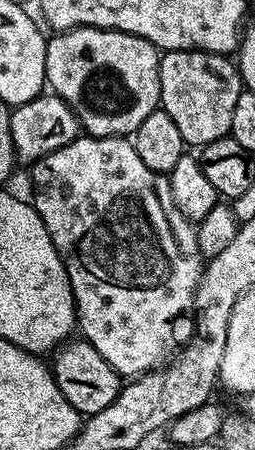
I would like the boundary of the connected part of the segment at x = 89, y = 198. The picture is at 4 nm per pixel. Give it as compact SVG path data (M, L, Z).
M79 137L68 145L64 145L64 149L56 149L56 153L45 155L43 159L33 164L31 171L34 171L30 175L31 181L34 182L32 206L36 209L36 213L40 213L40 221L44 221L60 253L62 264L66 267L70 278L70 288L74 290L74 305L78 309L77 326L80 328L81 338L94 346L96 353L100 353L100 357L104 357L104 361L112 365L112 369L119 377L137 377L145 375L148 371L159 370L175 352L189 344L186 343L189 339L195 338L194 294L198 284L202 282L204 270L204 260L202 250L198 247L198 232L195 224L187 219L186 215L174 204L169 178L161 171L148 169L148 165L140 161L140 153L136 153L133 142L126 137L104 137L103 139Z

